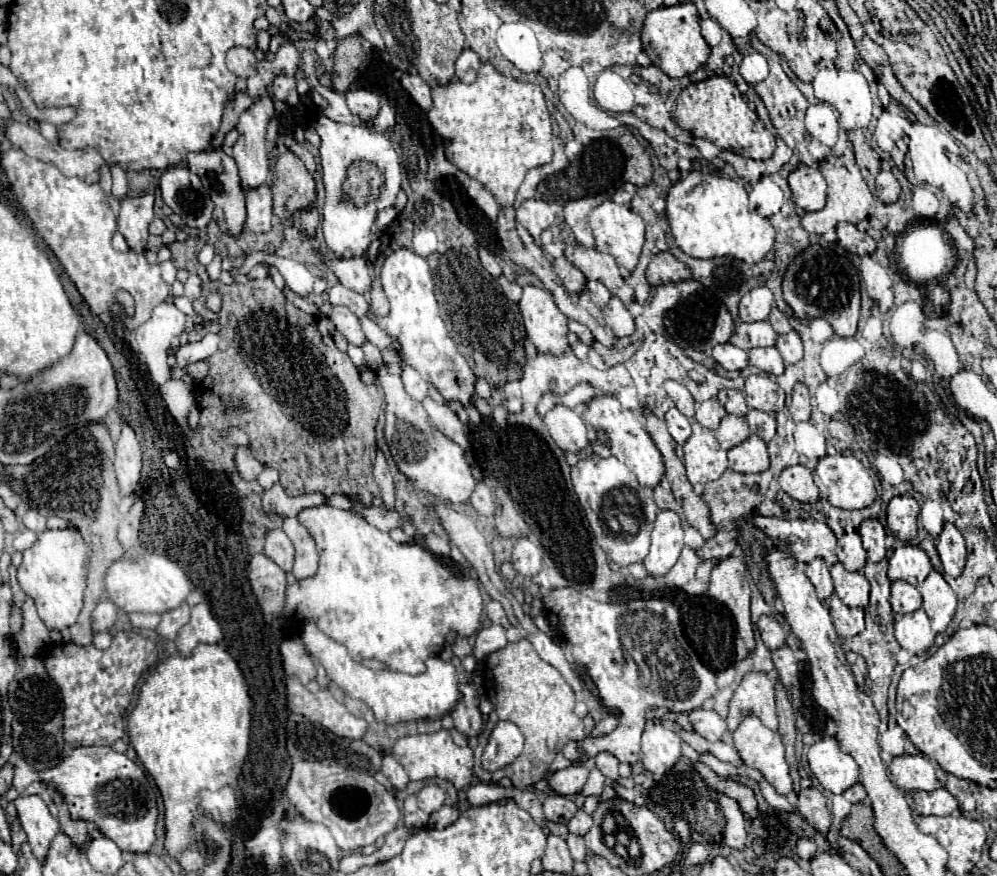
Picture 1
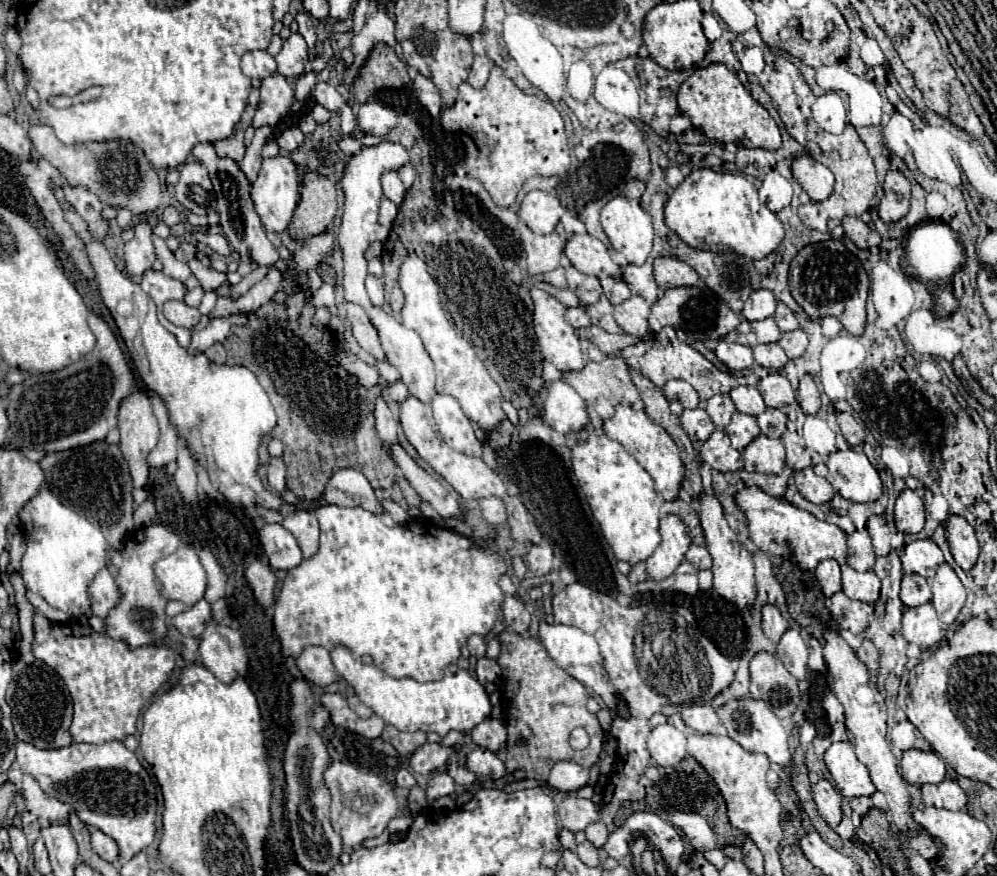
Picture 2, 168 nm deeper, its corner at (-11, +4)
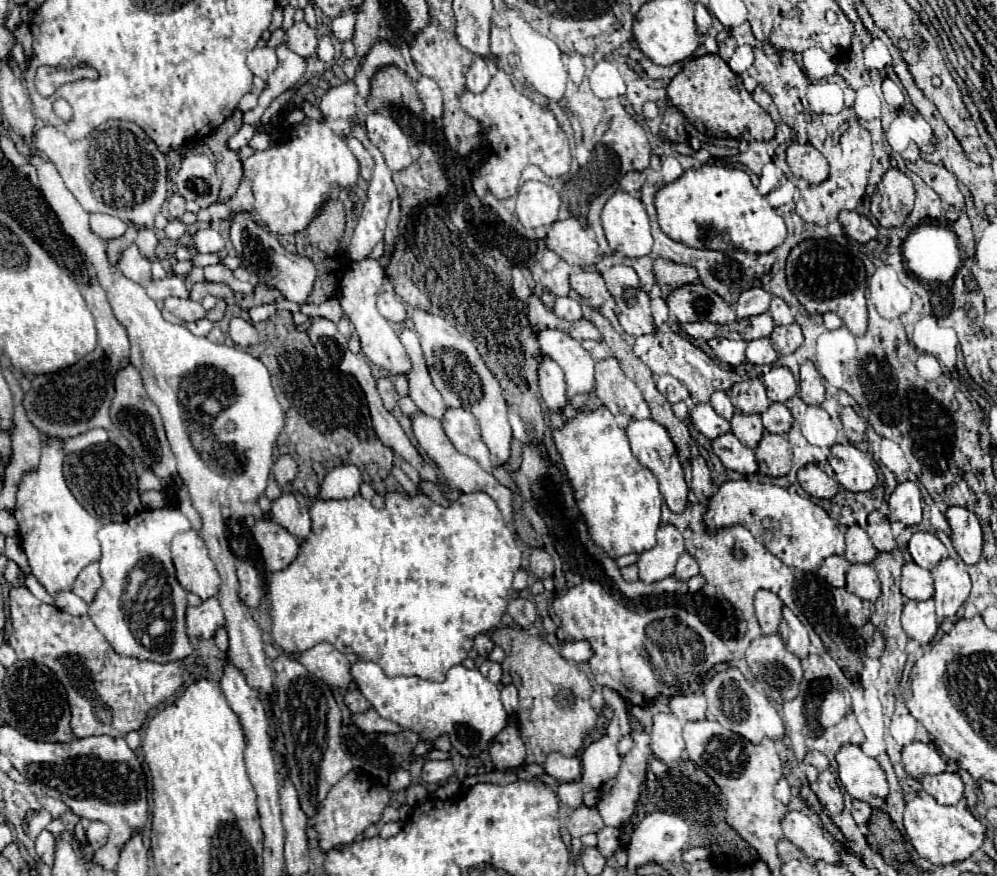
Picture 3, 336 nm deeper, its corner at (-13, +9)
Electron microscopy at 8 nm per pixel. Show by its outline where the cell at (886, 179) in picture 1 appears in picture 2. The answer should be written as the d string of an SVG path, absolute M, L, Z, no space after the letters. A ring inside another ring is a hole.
M888 171L884 181L884 197L880 203L880 217L884 221L898 221L910 207L910 181L900 171Z

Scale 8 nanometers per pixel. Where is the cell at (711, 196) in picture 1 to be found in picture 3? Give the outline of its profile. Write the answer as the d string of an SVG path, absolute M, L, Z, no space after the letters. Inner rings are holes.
M704 164L686 170L678 180L664 184L654 198L662 232L690 248L746 250L764 254L778 248L786 238L786 224L778 212L760 196L750 176L738 168Z

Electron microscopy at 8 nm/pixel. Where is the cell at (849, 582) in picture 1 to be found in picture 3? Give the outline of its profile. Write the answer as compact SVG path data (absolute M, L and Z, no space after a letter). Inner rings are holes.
M852 564L846 574L846 590L862 600L876 602L880 596L878 572L872 564Z

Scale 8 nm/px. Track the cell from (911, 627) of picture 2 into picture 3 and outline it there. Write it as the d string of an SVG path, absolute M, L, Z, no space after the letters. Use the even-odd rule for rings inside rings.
M910 600L904 604L902 610L902 628L904 632L916 640L918 644L926 646L938 632L938 620L934 614L934 600Z

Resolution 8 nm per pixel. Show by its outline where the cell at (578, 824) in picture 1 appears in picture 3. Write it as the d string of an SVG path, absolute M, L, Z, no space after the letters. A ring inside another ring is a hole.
M606 826L602 832L598 832L598 850L604 858L614 856L614 852L620 848L620 830Z

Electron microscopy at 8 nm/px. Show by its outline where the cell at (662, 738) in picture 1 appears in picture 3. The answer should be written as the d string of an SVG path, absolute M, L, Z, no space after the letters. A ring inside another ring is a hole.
M654 714L654 724L650 732L650 748L656 758L664 762L674 762L682 758L684 738L682 738L682 722L672 714Z

